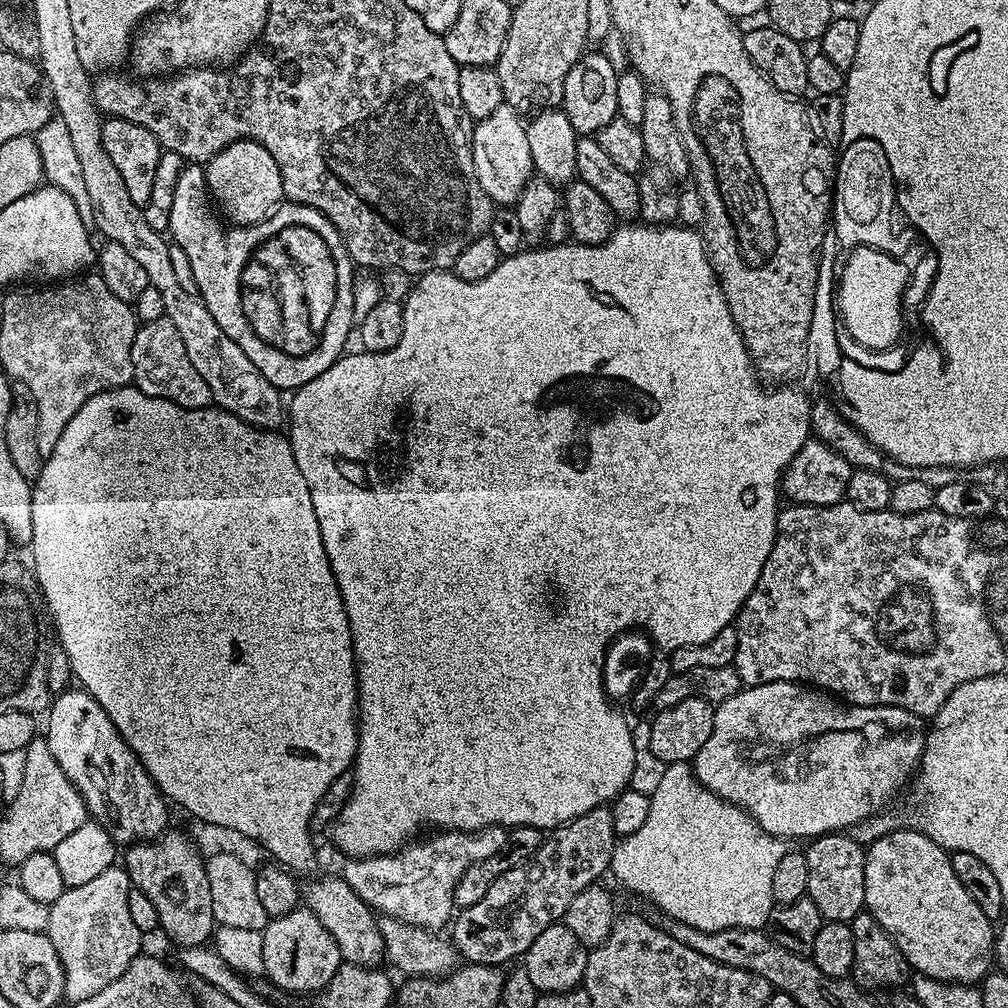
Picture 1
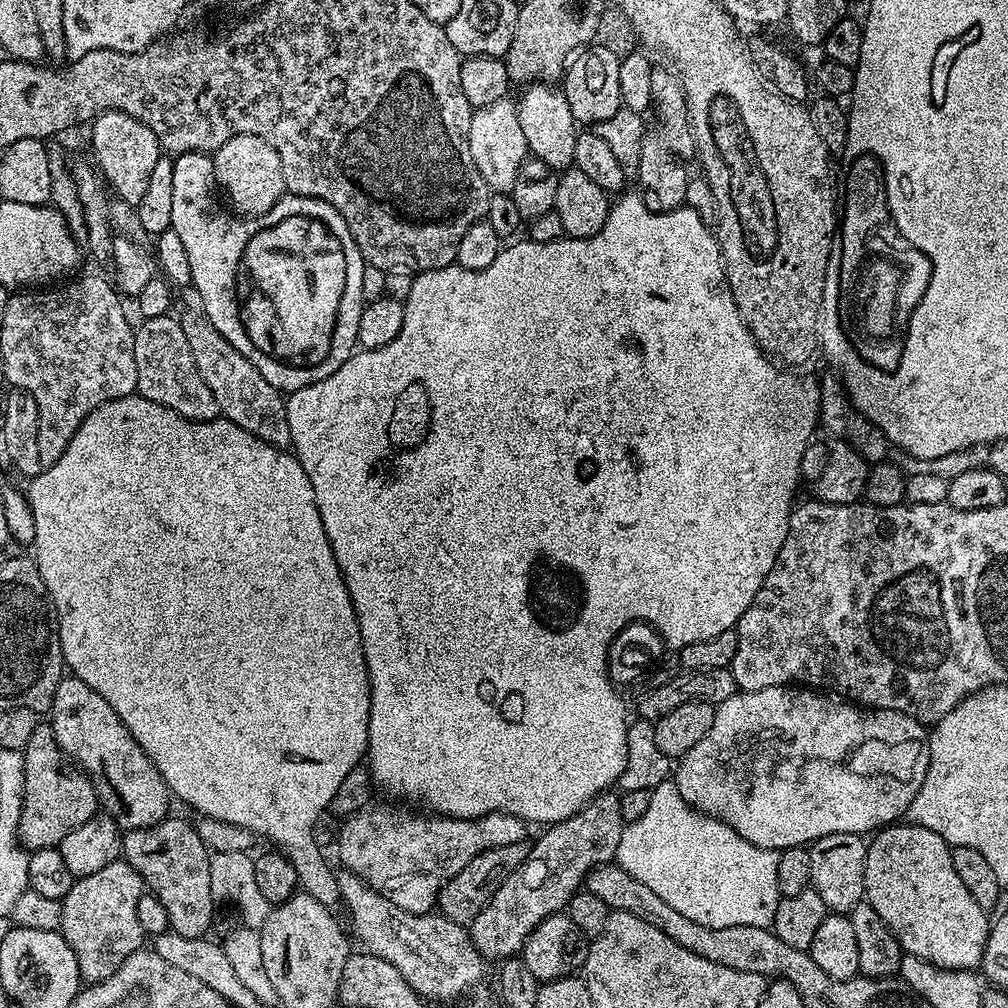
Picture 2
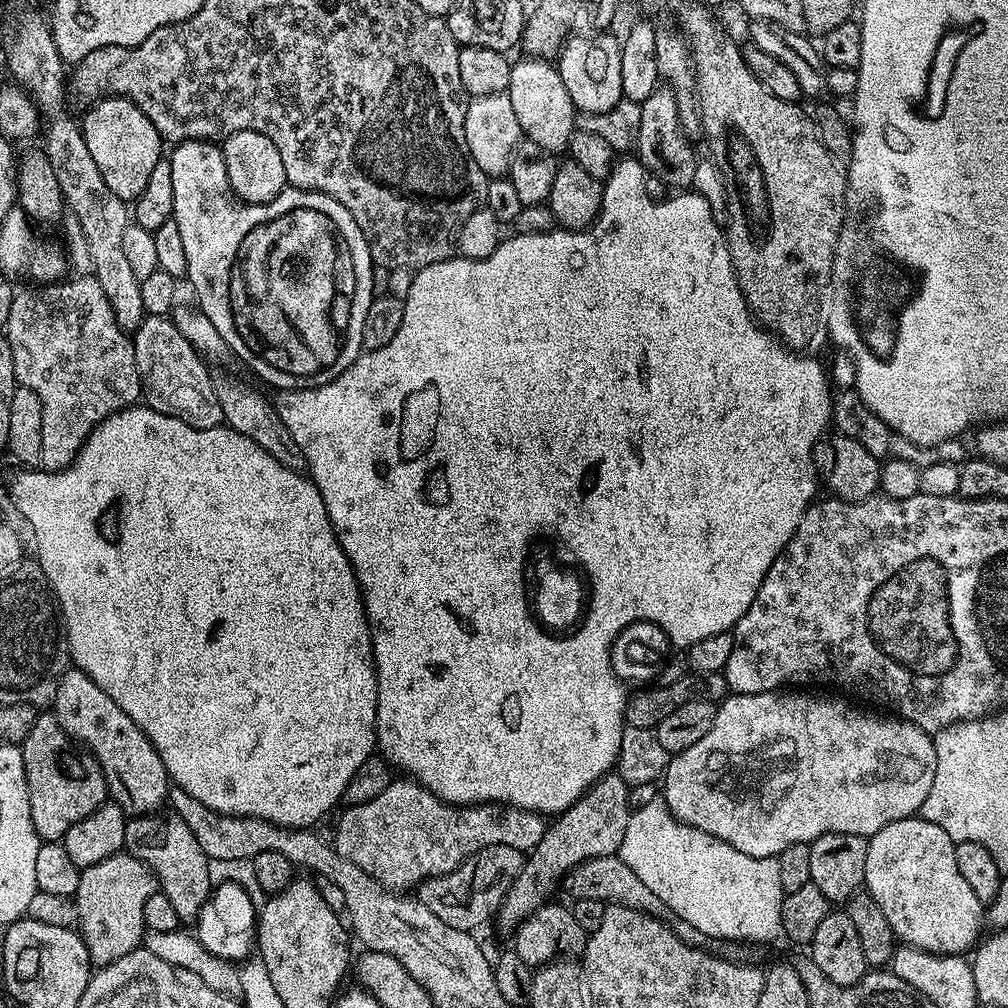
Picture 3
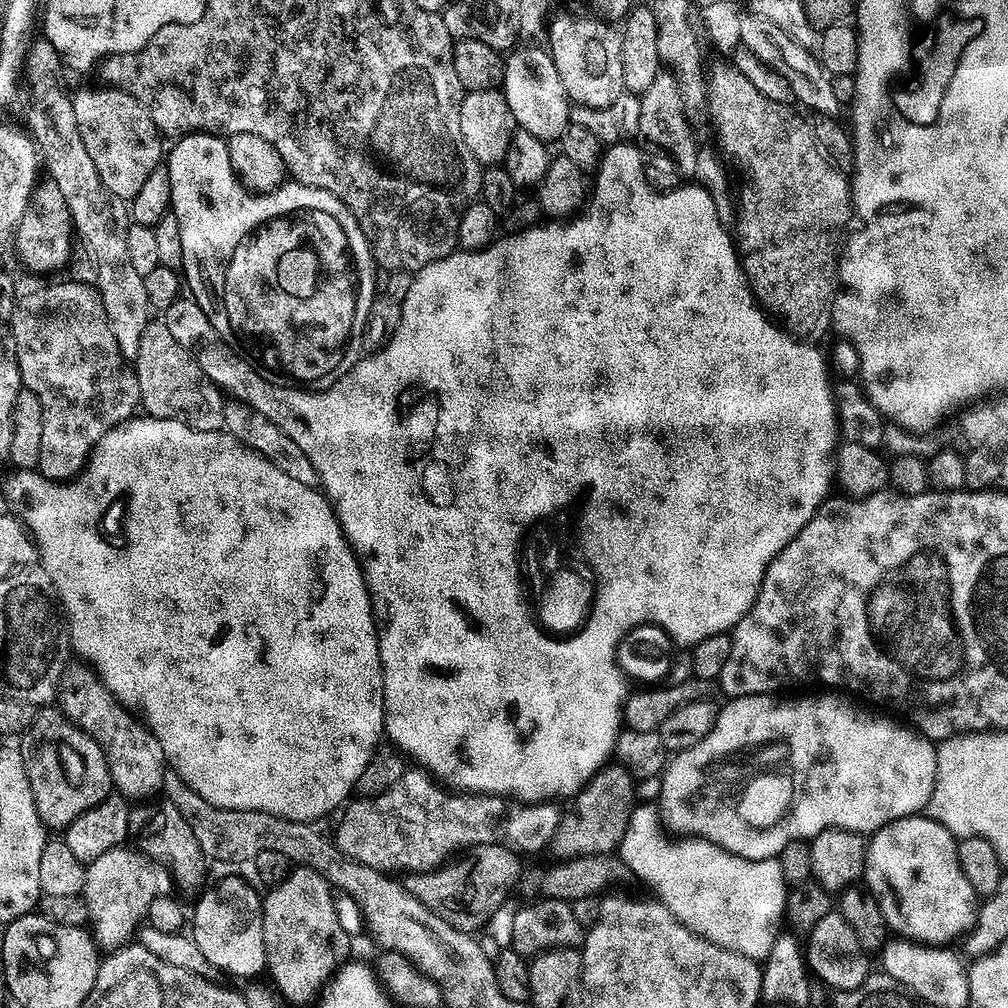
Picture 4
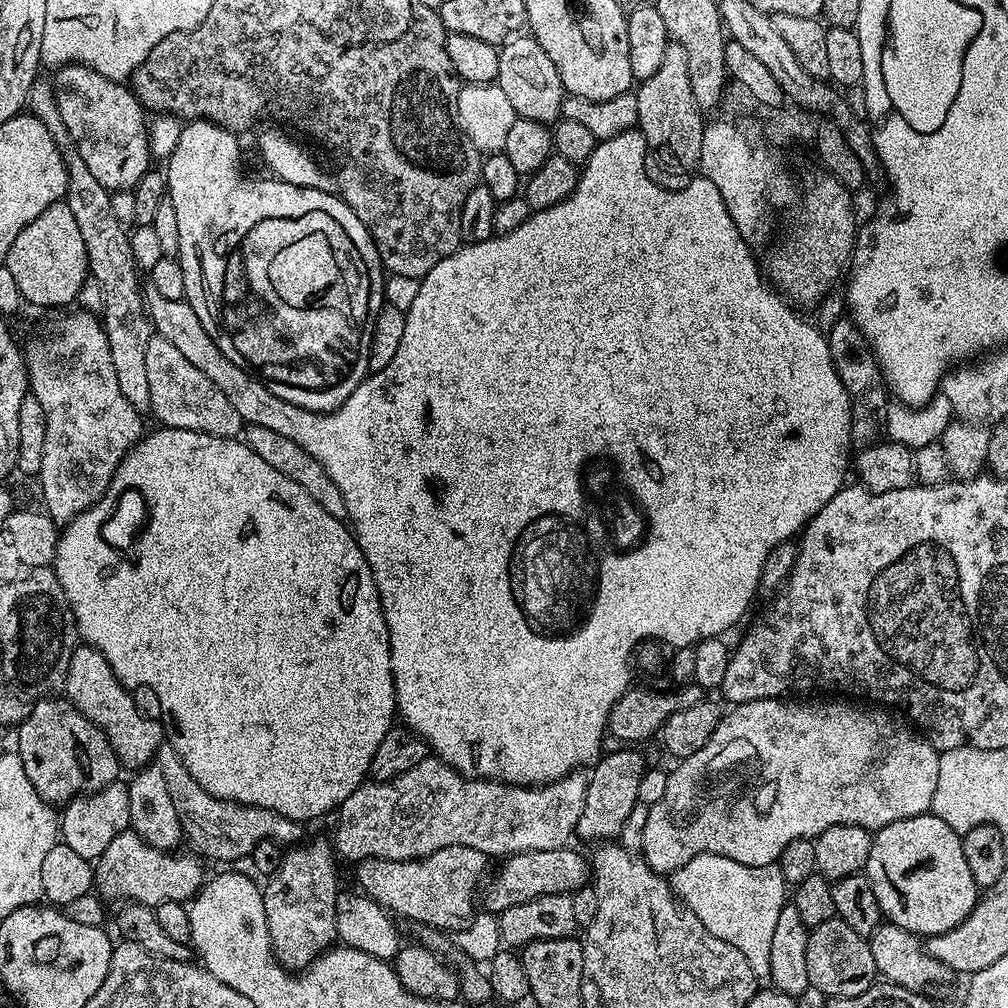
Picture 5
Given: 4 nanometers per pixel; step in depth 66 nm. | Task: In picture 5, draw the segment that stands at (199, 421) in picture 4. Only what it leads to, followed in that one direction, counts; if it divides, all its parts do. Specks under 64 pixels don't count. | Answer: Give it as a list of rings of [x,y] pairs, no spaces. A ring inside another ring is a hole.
[[[153,334],[146,346],[146,378],[150,385],[151,415],[160,419],[166,428],[194,430],[211,436],[236,438],[242,432],[242,417],[239,408],[230,406],[230,398],[193,366],[166,338]]]

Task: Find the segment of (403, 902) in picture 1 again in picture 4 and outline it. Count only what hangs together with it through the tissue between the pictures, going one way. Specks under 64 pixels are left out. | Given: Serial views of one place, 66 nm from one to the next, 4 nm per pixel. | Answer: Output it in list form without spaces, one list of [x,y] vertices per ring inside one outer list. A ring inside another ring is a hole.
[[[405,770],[402,778],[398,778],[394,786],[390,786],[390,790],[377,796],[360,796],[353,799],[339,813],[340,825],[336,828],[334,843],[342,850],[342,854],[385,874],[411,874],[430,872],[449,858],[455,857],[461,850],[479,844],[497,844],[506,846],[511,852],[525,854],[524,852],[540,852],[547,844],[551,845],[555,841],[562,819],[561,809],[556,809],[555,803],[526,804],[522,800],[491,796],[485,792],[449,790],[431,772],[415,771]]]

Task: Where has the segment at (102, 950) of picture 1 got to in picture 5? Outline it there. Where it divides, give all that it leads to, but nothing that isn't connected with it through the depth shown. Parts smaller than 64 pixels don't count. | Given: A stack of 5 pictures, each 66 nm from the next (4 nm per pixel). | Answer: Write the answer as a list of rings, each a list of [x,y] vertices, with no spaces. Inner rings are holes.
[[[129,830],[118,834],[100,855],[94,884],[99,895],[108,902],[116,900],[149,906],[171,900],[188,902],[206,883],[201,857],[191,855],[187,856],[184,850],[171,852],[150,846],[137,832]]]

